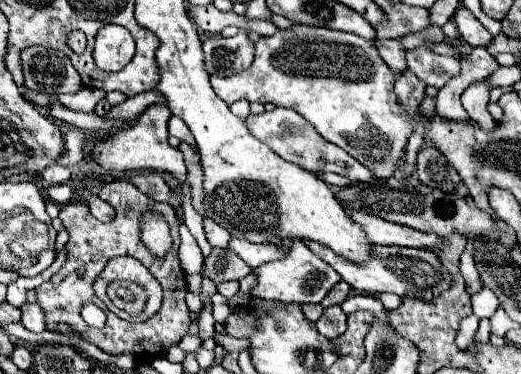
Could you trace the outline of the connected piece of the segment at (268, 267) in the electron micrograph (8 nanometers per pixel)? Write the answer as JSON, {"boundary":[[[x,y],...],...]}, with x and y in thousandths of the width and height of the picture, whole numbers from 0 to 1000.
{"boundary":[[[566,644],[555,666],[551,687],[536,698],[509,703],[489,719],[493,730],[493,762],[486,767],[486,794],[505,799],[536,799],[543,810],[616,810],[620,794],[651,757],[651,730],[628,709],[620,693],[612,693],[582,644]]]}

